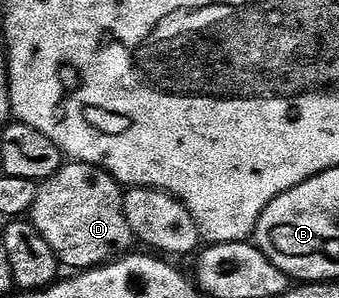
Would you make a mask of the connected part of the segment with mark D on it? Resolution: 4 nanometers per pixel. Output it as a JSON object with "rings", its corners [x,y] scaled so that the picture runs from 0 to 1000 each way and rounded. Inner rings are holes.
{"rings":[[[204,540],[180,557],[174,581],[162,581],[112,624],[91,745],[103,768],[115,768],[139,822],[162,836],[162,862],[183,899],[218,896],[212,906],[227,916],[263,909],[274,896],[304,896],[395,839],[398,805],[386,755],[375,755],[375,715],[363,715],[366,671],[369,641],[360,617],[298,560]]]}

